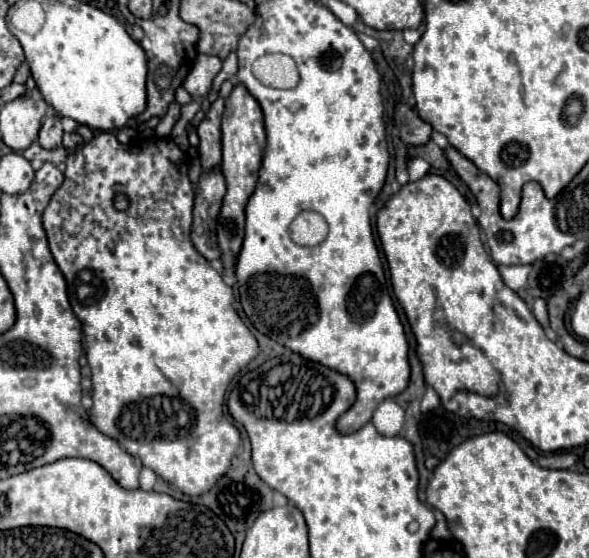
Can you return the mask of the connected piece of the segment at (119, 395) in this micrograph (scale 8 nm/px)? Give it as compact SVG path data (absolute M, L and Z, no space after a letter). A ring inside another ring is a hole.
M103 131L95 135L89 143L83 143L75 151L69 153L65 161L65 181L51 197L45 213L43 213L43 227L49 239L49 249L63 271L63 277L67 281L69 301L77 315L77 319L83 323L83 335L87 339L87 361L91 367L91 381L93 381L93 409L89 411L93 425L103 431L105 435L113 437L127 453L141 457L143 465L153 469L159 477L173 483L177 489L181 489L187 495L201 495L205 491L211 491L225 475L225 471L231 467L231 459L241 443L239 429L223 415L223 401L227 387L231 379L247 367L259 353L259 345L255 335L247 329L247 325L241 321L233 307L233 291L229 285L223 283L221 275L209 265L209 261L193 247L189 239L191 229L191 213L193 213L193 187L187 175L189 159L179 149L179 145L173 139L155 139L145 141L137 145L137 151L119 143L117 137L109 131ZM123 193L129 199L129 207L125 211L115 209L115 195Z

